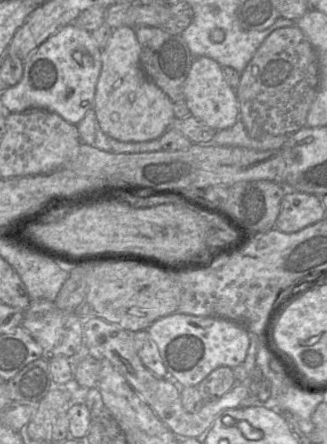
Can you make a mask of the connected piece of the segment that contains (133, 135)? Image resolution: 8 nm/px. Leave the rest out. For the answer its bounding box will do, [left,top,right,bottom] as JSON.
[93,26,175,142]

